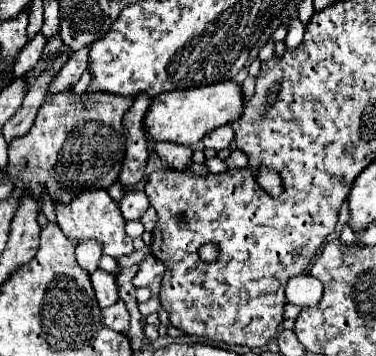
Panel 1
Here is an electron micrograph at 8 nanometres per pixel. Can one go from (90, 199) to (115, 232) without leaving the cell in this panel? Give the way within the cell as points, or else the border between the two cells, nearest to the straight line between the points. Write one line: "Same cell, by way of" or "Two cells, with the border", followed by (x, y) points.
Same cell, by way of (111, 227)

